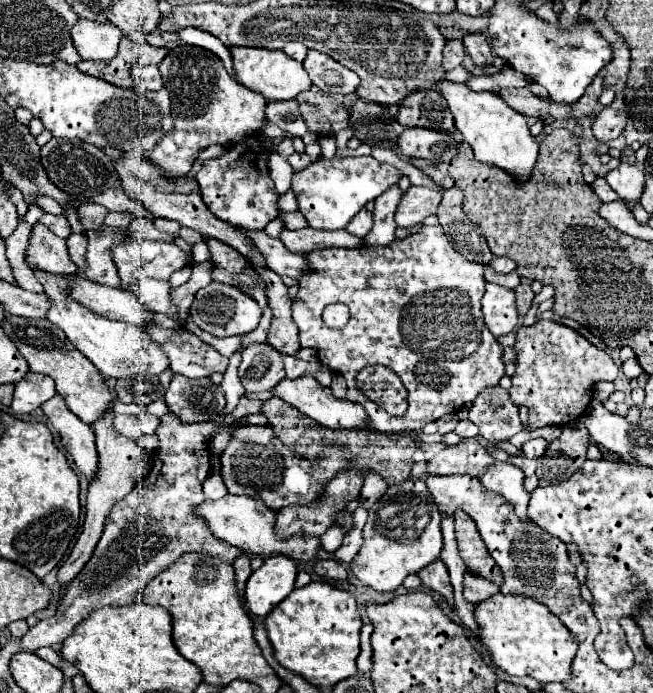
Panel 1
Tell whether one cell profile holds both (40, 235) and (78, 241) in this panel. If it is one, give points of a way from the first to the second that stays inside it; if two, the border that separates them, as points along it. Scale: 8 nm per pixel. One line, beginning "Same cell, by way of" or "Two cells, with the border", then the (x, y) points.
Two cells, with the border (65, 240), (67, 243), (70, 259), (74, 263), (74, 266), (78, 267), (78, 272)

